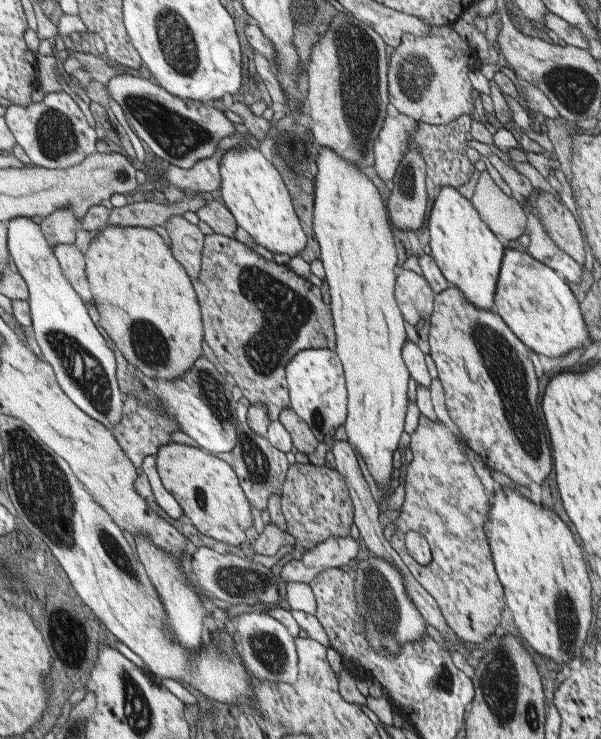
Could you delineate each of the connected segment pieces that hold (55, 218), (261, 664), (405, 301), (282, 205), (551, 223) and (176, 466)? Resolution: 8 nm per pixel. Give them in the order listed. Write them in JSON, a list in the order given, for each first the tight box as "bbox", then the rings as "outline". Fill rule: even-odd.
[{"bbox":[41,209,82,248],"outline":[[[59,209],[41,221],[47,242],[54,248],[58,244],[73,244],[77,240],[77,230],[82,221],[73,209]]]},{"bbox":[235,611,300,684],"outline":[[[253,611],[236,616],[235,625],[245,666],[256,679],[289,684],[295,684],[299,680],[300,658],[296,638],[291,636],[291,632],[277,618],[265,612]]]},{"bbox":[395,270,435,326],"outline":[[[401,270],[395,284],[395,304],[398,304],[404,320],[413,326],[419,320],[429,320],[435,292],[425,278],[415,272]]]},{"bbox":[220,143,307,257],"outline":[[[239,143],[227,150],[220,171],[222,198],[227,208],[234,214],[238,226],[250,232],[257,244],[270,252],[289,257],[297,256],[307,248],[307,234],[303,232],[283,176],[275,168],[275,164],[263,156],[261,150]]]},{"bbox":[535,190,585,265],"outline":[[[538,190],[539,196],[535,201],[535,210],[539,214],[539,222],[547,231],[547,235],[559,250],[573,258],[579,265],[585,260],[585,248],[581,231],[573,214],[563,202],[557,201],[550,193]]]},{"bbox":[157,442,255,550],"outline":[[[177,442],[161,446],[157,455],[158,471],[166,489],[179,501],[195,528],[227,543],[231,550],[247,542],[247,530],[255,522],[251,514],[252,504],[232,465],[203,448]]]}]

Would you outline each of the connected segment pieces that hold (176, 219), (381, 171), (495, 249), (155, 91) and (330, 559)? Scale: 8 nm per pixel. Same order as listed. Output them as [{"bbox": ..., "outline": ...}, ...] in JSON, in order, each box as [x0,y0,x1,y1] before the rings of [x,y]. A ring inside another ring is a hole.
[{"bbox":[165,214,205,282],"outline":[[[177,214],[166,222],[165,227],[170,232],[170,247],[175,258],[185,266],[191,280],[197,282],[201,275],[205,233],[198,225],[191,224],[182,215]]]},{"bbox":[371,113,416,183],"outline":[[[398,113],[384,118],[382,127],[372,142],[374,158],[371,169],[382,181],[390,183],[401,157],[410,147],[409,138],[415,131],[416,120]]]},{"bbox":[427,186,503,311],"outline":[[[443,186],[434,193],[434,206],[427,219],[429,257],[434,259],[448,284],[458,288],[473,308],[491,311],[503,246],[480,219],[469,199],[465,199],[455,188]]]},{"bbox":[105,74,237,169],"outline":[[[121,74],[112,78],[105,87],[112,99],[122,107],[129,126],[141,139],[148,152],[152,152],[162,160],[167,160],[171,165],[186,169],[193,168],[200,160],[213,156],[225,136],[237,132],[235,124],[225,116],[223,111],[213,108],[211,103],[206,104],[203,101],[175,96],[152,78]]]},{"bbox":[279,536,357,583],"outline":[[[332,536],[306,552],[299,560],[292,558],[285,563],[279,572],[286,583],[311,583],[320,572],[328,568],[341,568],[357,554],[357,541],[350,536]]]}]

